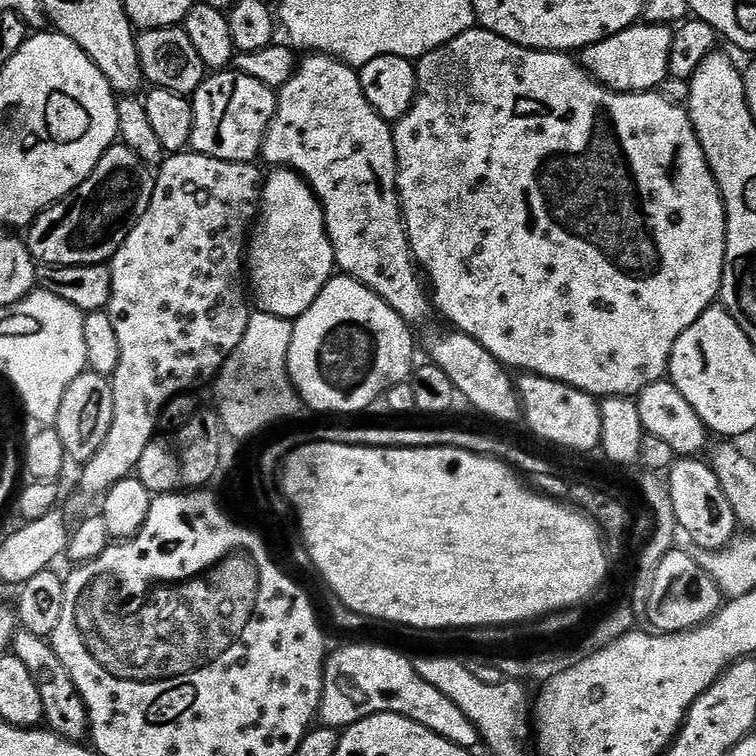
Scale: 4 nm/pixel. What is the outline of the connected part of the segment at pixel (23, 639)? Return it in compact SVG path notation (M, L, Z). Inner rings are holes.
M23 630L17 631L12 639L11 655L17 656L30 670L30 678L38 686L38 694L42 694L42 710L47 727L57 732L62 738L73 742L84 742L89 739L88 711L82 694L78 694L78 686L74 686L74 678L70 678L70 670L62 666L62 658L52 648L51 639L30 634Z

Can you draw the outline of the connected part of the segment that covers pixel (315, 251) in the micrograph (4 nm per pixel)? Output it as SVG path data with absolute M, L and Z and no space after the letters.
M290 168L269 171L262 184L260 210L250 236L250 247L246 252L246 276L250 281L250 292L257 309L278 318L296 321L318 298L318 294L334 275L336 255L328 237L328 227L324 221L324 205L312 192L312 187Z

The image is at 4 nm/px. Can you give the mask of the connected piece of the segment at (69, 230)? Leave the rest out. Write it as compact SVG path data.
M115 143L105 150L98 166L67 196L56 204L51 204L44 212L36 215L36 221L26 229L28 252L40 266L82 266L83 264L103 264L111 261L112 255L126 242L130 230L146 214L146 206L150 206L150 198L154 194L156 177L153 169L122 143Z

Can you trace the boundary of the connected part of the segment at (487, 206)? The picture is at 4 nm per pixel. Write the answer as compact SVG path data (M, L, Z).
M482 27L471 28L458 38L430 50L415 61L416 65L416 97L410 110L395 121L392 137L396 143L396 188L400 191L400 210L404 213L404 227L408 230L408 241L412 247L412 255L423 275L432 279L430 292L434 297L435 307L449 320L451 327L467 336L473 336L479 344L486 346L494 358L509 369L521 368L524 374L541 376L547 380L557 380L571 388L582 390L586 394L603 398L605 396L639 397L646 386L665 379L668 376L668 363L674 350L674 342L708 308L717 303L720 294L720 283L724 277L724 259L726 258L726 226L728 215L724 209L724 199L720 196L720 187L706 162L706 154L702 150L702 142L698 142L698 134L694 130L692 120L688 116L687 107L671 104L666 97L660 96L659 91L654 92L612 92L599 84L597 80L585 70L575 55L567 52L540 52L536 48L523 48L498 34Z

